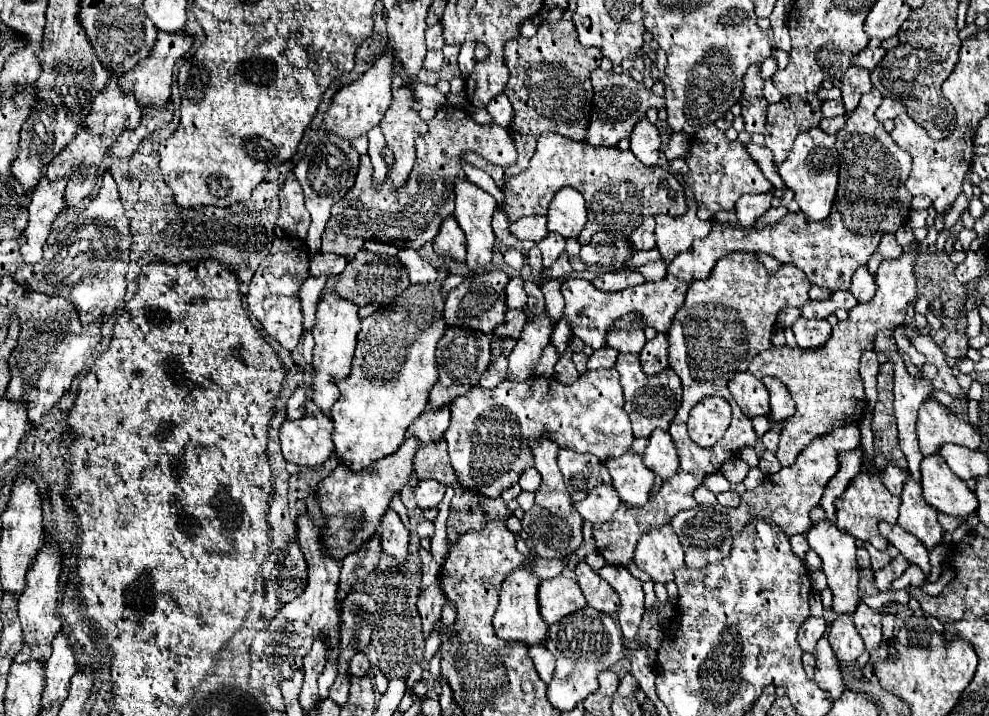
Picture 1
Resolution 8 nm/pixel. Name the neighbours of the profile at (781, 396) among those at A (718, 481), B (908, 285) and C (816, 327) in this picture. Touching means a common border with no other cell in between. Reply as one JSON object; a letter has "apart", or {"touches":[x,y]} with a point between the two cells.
{"A":"apart","B":{"touches":[788,392]},"C":"apart"}

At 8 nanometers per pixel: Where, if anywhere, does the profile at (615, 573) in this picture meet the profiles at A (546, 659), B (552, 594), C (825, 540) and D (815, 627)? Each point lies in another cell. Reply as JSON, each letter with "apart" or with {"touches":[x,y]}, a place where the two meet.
{"A":"apart","B":"apart","C":"apart","D":"apart"}

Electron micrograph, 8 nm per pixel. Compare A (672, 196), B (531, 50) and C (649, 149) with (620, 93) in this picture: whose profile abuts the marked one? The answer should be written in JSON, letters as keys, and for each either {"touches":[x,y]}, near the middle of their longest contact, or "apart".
{"A":{"touches":[598,146]},"B":{"touches":[592,101]},"C":{"touches":[635,126]}}

